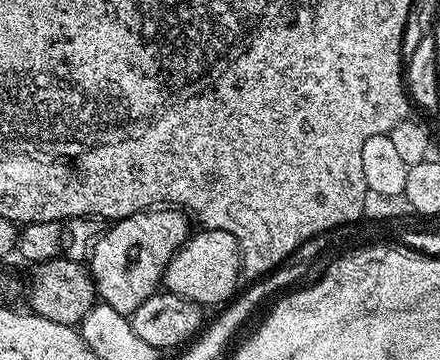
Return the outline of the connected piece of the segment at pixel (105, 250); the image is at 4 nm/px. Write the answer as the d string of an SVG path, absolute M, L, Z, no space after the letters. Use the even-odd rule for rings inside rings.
M166 205L111 222L106 234L96 241L88 260L99 300L127 317L140 309L140 305L159 290L170 258L190 238L192 226L189 222L191 220L181 210Z

